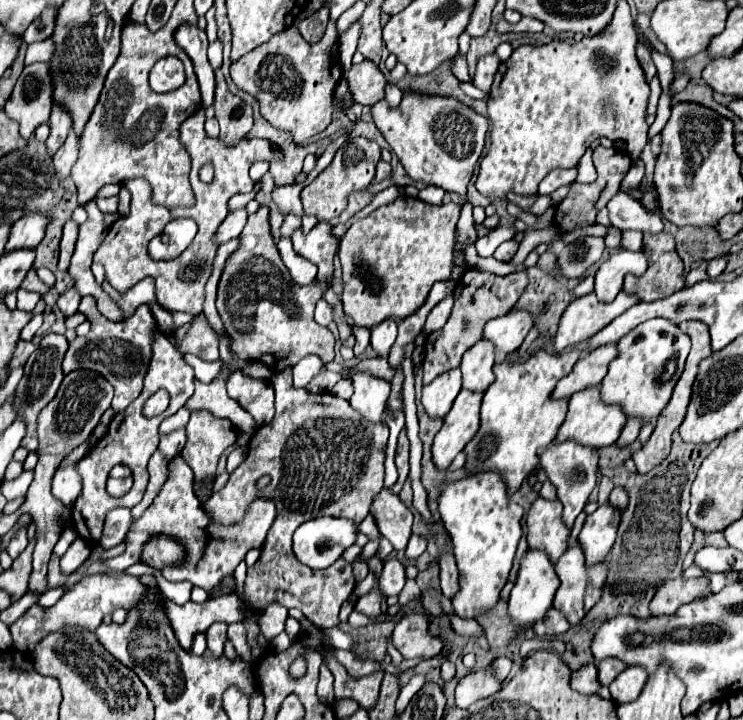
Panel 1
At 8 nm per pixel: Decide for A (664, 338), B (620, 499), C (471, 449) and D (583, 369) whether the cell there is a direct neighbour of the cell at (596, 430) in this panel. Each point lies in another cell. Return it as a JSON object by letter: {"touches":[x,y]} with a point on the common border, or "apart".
{"A":{"touches":[611,404]},"B":"apart","C":{"touches":[561,422]},"D":{"touches":[582,389]}}

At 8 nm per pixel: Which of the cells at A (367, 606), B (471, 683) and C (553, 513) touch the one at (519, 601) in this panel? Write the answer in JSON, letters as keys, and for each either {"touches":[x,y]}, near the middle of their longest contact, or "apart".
{"A":"apart","B":"apart","C":{"touches":[543,553]}}

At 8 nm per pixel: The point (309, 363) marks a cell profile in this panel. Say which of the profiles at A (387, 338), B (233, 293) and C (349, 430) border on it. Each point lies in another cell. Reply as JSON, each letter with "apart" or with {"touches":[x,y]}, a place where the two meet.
{"A":"apart","B":{"touches":[310,354]},"C":{"touches":[292,379]}}

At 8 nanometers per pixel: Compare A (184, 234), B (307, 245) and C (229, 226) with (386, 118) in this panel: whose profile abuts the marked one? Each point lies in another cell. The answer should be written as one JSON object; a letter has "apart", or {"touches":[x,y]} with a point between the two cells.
{"A":"apart","B":"apart","C":"apart"}

